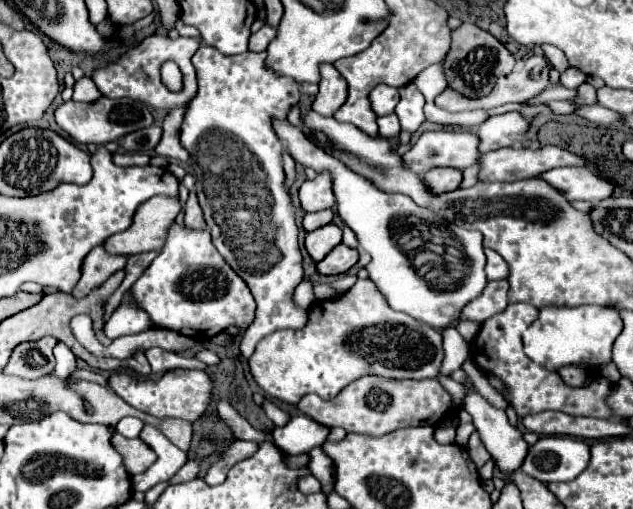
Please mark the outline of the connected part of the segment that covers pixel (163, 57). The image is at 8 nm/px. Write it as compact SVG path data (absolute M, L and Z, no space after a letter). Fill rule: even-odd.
M152 36L152 38L146 38L138 48L130 50L120 62L96 70L92 80L96 82L100 92L108 98L132 98L132 100L146 102L148 106L152 106L156 110L168 112L170 108L174 108L178 104L186 104L197 93L196 71L190 58L198 50L198 46L200 46L200 42L196 38L180 36L180 38L172 40L168 36ZM166 60L174 60L182 72L182 90L180 92L168 90L160 78L160 68Z

